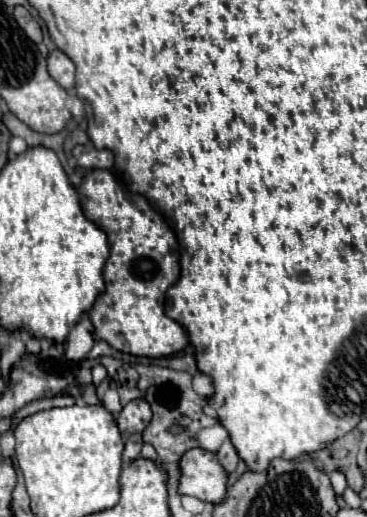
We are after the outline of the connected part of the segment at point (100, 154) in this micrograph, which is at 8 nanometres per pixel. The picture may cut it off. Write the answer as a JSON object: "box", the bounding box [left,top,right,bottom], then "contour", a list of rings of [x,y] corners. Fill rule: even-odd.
{"box":[72,144,114,168],"contour":[[[92,144],[76,146],[72,152],[82,168],[112,168],[114,154],[110,150],[98,150]]]}

